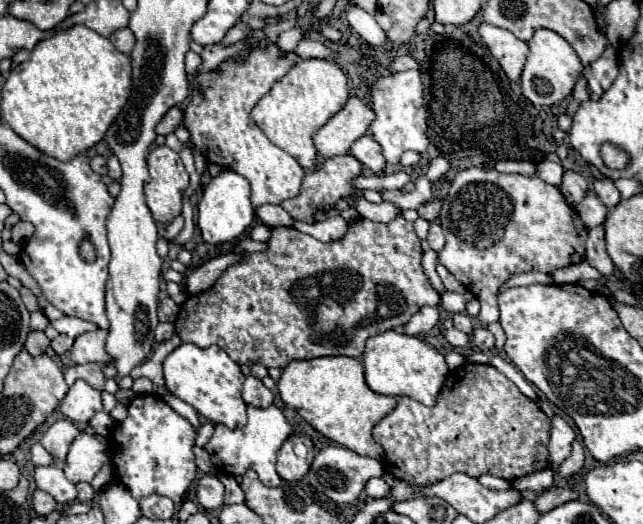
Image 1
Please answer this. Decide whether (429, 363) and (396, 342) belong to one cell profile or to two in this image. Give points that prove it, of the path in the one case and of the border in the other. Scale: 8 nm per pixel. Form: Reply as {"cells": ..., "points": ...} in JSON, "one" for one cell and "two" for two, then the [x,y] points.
{"cells":"one","points":[[420,363],[409,348]]}

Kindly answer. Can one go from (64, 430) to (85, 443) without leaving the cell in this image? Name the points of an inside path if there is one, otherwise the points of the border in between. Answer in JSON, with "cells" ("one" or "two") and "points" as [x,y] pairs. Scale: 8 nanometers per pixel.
{"cells":"two","points":[[62,466],[65,463],[69,448],[71,447],[73,440],[75,440],[75,438],[80,434],[81,429]]}

